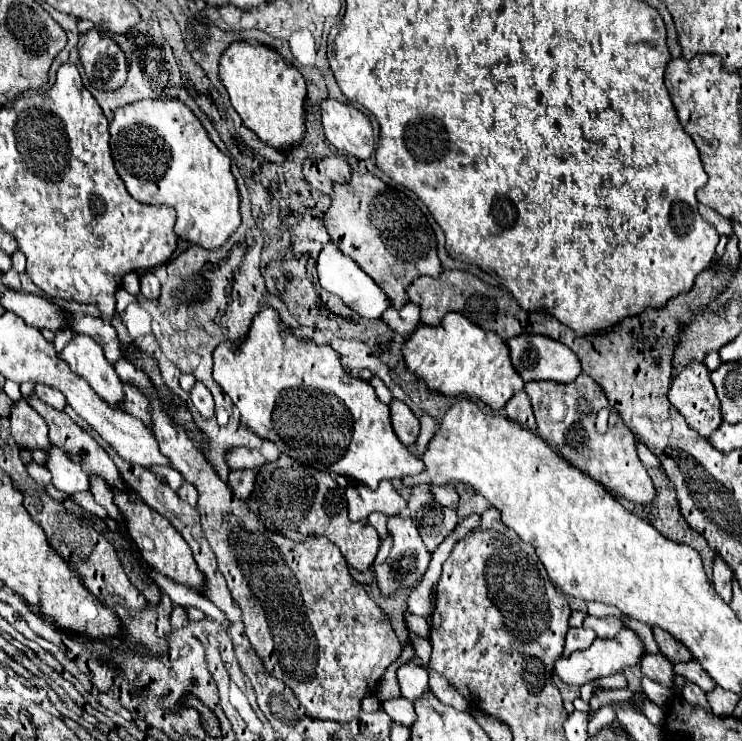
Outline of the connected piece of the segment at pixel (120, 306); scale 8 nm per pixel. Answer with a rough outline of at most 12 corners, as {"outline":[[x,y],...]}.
{"outline":[[123,287],[117,289],[117,313],[123,313],[135,297]]}

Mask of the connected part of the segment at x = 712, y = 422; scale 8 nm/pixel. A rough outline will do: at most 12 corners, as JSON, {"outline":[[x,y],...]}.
{"outline":[[689,363],[669,401],[709,437],[723,421],[703,363]]}

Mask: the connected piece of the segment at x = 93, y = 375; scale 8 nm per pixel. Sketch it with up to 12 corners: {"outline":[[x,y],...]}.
{"outline":[[73,335],[57,353],[85,377],[109,405],[119,405],[123,385],[103,347]]}

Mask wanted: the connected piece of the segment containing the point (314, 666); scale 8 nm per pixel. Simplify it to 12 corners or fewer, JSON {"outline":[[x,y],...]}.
{"outline":[[155,405],[245,635],[347,723],[401,655],[329,539],[265,529]]}

